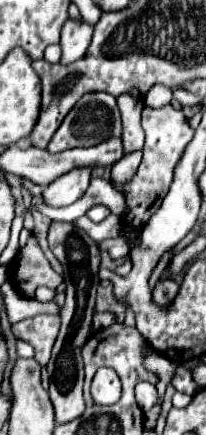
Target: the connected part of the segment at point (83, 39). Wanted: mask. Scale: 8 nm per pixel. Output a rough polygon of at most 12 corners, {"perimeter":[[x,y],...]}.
{"perimeter":[[69,18],[61,30],[61,64],[83,58],[91,24]]}

